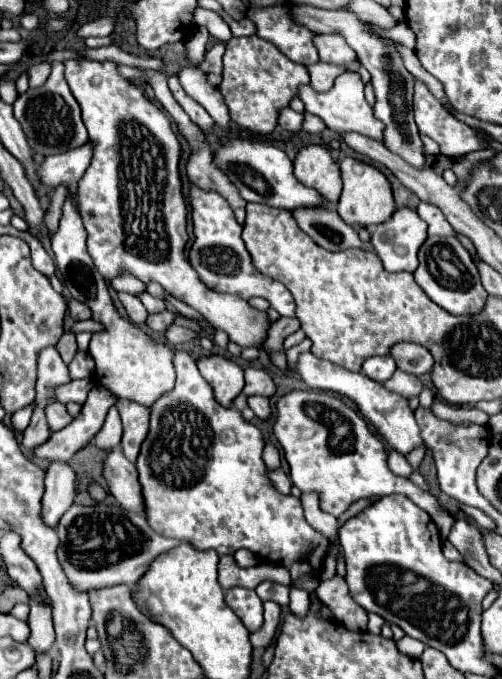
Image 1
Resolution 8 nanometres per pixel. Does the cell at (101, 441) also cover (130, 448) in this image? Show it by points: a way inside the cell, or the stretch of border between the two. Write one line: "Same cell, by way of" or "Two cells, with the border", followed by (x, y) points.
Two cells, with the border (117, 405), (117, 409), (123, 426), (121, 447)

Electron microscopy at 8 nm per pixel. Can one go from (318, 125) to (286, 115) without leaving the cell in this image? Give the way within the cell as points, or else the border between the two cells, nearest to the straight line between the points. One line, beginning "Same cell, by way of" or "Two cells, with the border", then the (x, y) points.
Two cells, with the border (303, 114), (303, 131)

